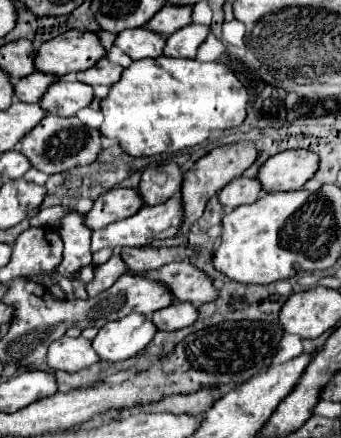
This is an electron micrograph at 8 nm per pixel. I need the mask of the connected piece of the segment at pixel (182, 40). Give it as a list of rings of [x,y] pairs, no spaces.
[[[186,25],[184,29],[172,33],[166,39],[164,45],[164,53],[166,57],[184,57],[184,59],[194,59],[198,47],[204,43],[204,39],[208,37],[208,27],[204,25]]]

